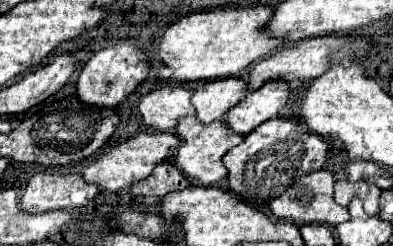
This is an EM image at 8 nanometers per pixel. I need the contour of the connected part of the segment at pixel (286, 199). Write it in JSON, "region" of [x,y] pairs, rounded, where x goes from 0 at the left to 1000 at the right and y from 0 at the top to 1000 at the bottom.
{"region":[[[799,695],[794,711],[779,711],[768,728],[758,728],[753,744],[743,744],[712,801],[692,809],[682,825],[687,866],[702,890],[733,890],[743,907],[824,907],[824,915],[860,915],[870,898],[880,898],[885,850],[865,841],[850,825],[845,809],[845,760],[850,760],[850,711],[835,695]]]}

